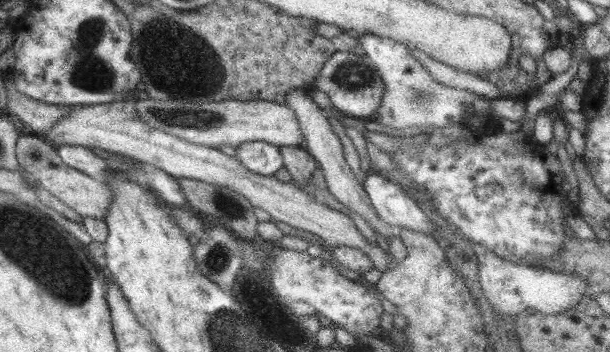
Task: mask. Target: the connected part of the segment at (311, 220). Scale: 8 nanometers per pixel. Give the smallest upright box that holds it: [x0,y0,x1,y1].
[39,100,392,272]

